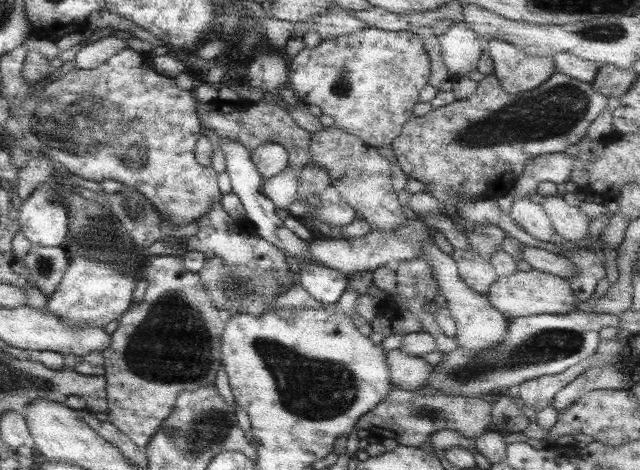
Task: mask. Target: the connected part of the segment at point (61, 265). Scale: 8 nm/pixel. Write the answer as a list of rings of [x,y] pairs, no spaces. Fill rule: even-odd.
[[[32,244],[30,250],[23,256],[28,269],[28,283],[38,288],[45,298],[58,288],[69,265],[68,252],[64,246],[45,247]]]

